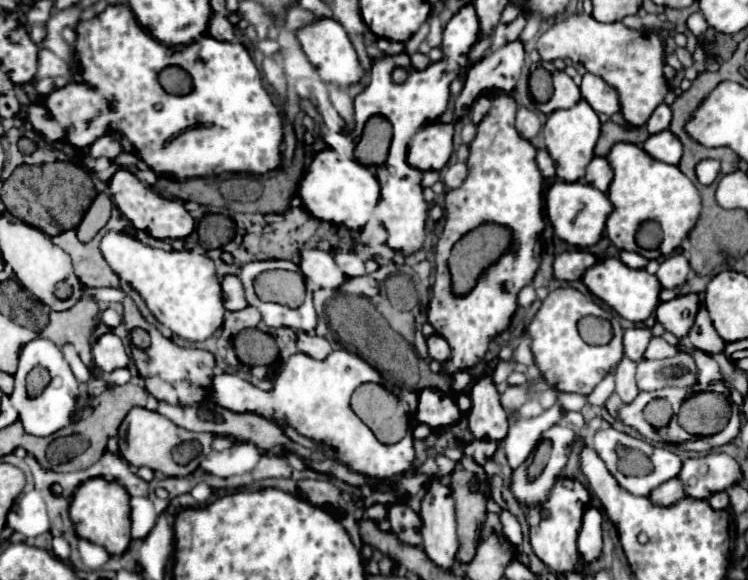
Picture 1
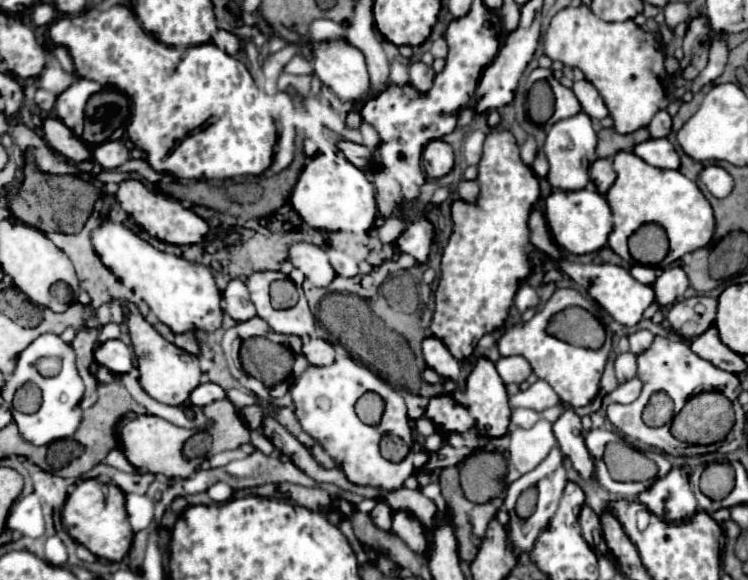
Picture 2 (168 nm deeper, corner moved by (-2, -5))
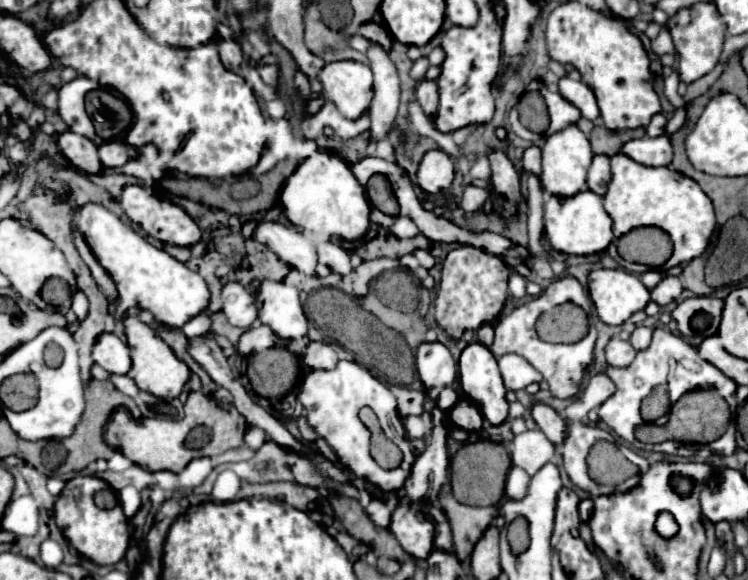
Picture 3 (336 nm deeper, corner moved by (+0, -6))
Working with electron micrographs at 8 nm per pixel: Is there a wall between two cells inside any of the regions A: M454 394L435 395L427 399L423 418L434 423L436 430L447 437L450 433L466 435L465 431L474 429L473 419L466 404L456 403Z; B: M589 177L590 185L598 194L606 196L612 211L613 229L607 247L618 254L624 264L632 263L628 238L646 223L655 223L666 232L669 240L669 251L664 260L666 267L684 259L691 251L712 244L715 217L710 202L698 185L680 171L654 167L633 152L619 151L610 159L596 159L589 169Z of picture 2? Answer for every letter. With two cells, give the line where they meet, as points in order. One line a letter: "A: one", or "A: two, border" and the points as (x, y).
A: one
B: two, border (610, 159), (616, 176), (605, 192), (606, 195)

